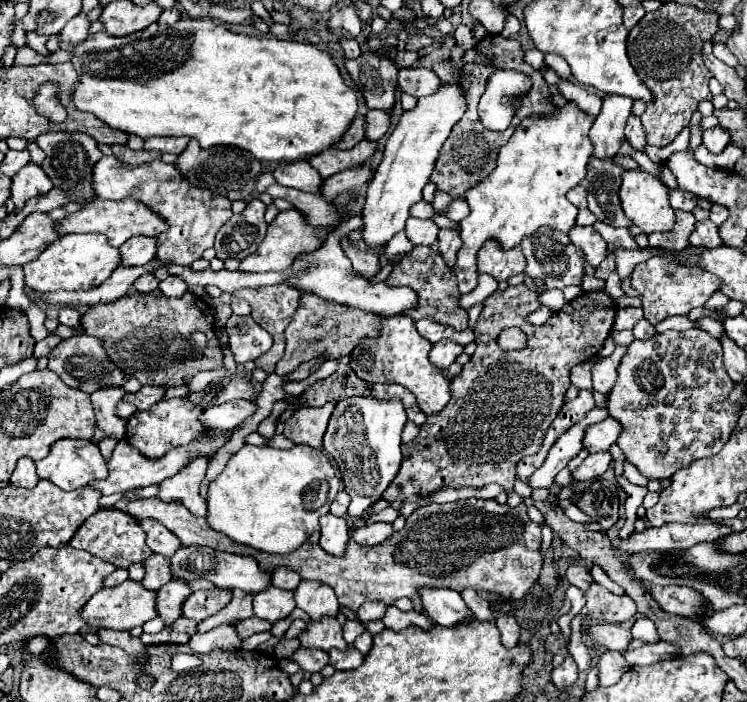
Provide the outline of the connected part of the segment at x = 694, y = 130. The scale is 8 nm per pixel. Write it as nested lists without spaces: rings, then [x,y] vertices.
[[[699,111],[693,115],[693,119],[689,123],[689,131],[691,131],[691,145],[689,147],[695,149],[695,147],[701,145],[701,133],[703,133],[703,129],[701,129],[701,113]]]

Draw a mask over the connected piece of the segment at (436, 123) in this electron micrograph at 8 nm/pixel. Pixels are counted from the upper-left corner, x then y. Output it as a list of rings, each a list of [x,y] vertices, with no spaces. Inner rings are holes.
[[[461,71],[455,83],[441,85],[437,95],[421,97],[417,107],[405,111],[399,125],[391,133],[381,163],[375,169],[373,181],[367,187],[365,205],[363,205],[363,239],[369,247],[385,245],[393,239],[395,233],[405,229],[411,205],[421,201],[421,189],[429,183],[429,175],[437,161],[439,149],[449,137],[453,125],[463,117],[467,109],[465,93],[461,87]]]

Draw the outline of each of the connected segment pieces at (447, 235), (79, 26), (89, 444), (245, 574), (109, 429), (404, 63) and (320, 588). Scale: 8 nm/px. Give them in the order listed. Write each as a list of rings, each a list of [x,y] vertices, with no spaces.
[[[439,229],[439,251],[449,267],[457,261],[457,251],[461,249],[461,237],[459,231],[453,229]]]
[[[79,13],[75,15],[61,31],[61,39],[69,45],[77,45],[81,43],[87,35],[89,35],[89,27],[91,27],[91,21],[87,19],[85,13]]]
[[[61,439],[51,447],[51,453],[37,461],[37,475],[41,479],[51,481],[53,485],[61,487],[63,491],[73,491],[79,487],[89,485],[95,479],[107,479],[107,465],[99,453],[99,447],[93,441],[85,439]]]
[[[197,545],[179,547],[169,563],[171,563],[171,579],[185,579],[185,581],[207,579],[221,589],[243,589],[249,593],[259,593],[271,585],[269,573],[263,571],[255,559],[215,551],[211,547],[197,547]]]
[[[105,387],[91,395],[95,415],[97,415],[97,427],[117,441],[125,439],[125,419],[117,417],[117,403],[123,399],[125,389],[123,387]]]
[[[399,49],[395,53],[395,65],[401,69],[401,67],[413,67],[417,63],[417,59],[420,56],[417,55],[417,51],[405,51],[405,49]]]
[[[301,581],[295,589],[297,607],[303,609],[311,619],[319,621],[325,615],[335,617],[339,613],[339,603],[333,589],[321,581]]]

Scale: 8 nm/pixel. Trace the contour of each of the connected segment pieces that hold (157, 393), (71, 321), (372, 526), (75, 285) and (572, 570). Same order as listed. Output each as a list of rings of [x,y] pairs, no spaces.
[[[145,385],[137,393],[127,393],[125,401],[133,403],[137,409],[143,411],[143,409],[149,409],[151,405],[155,405],[157,401],[161,401],[165,397],[165,391],[167,391],[165,387],[149,387],[149,385]]]
[[[59,307],[59,321],[75,329],[81,321],[81,313],[75,307]]]
[[[367,523],[359,529],[353,529],[351,539],[359,545],[379,545],[385,539],[389,539],[393,533],[393,527],[389,523]]]
[[[83,233],[83,235],[63,235],[55,243],[51,243],[35,261],[23,265],[25,269],[25,285],[47,293],[47,291],[79,291],[89,287],[99,287],[109,275],[119,267],[121,255],[119,249],[111,247],[105,235]]]
[[[569,567],[567,569],[567,579],[571,581],[571,585],[577,585],[581,591],[585,591],[585,589],[589,589],[589,585],[593,583],[593,575],[591,575],[591,571],[587,569],[587,567]]]

